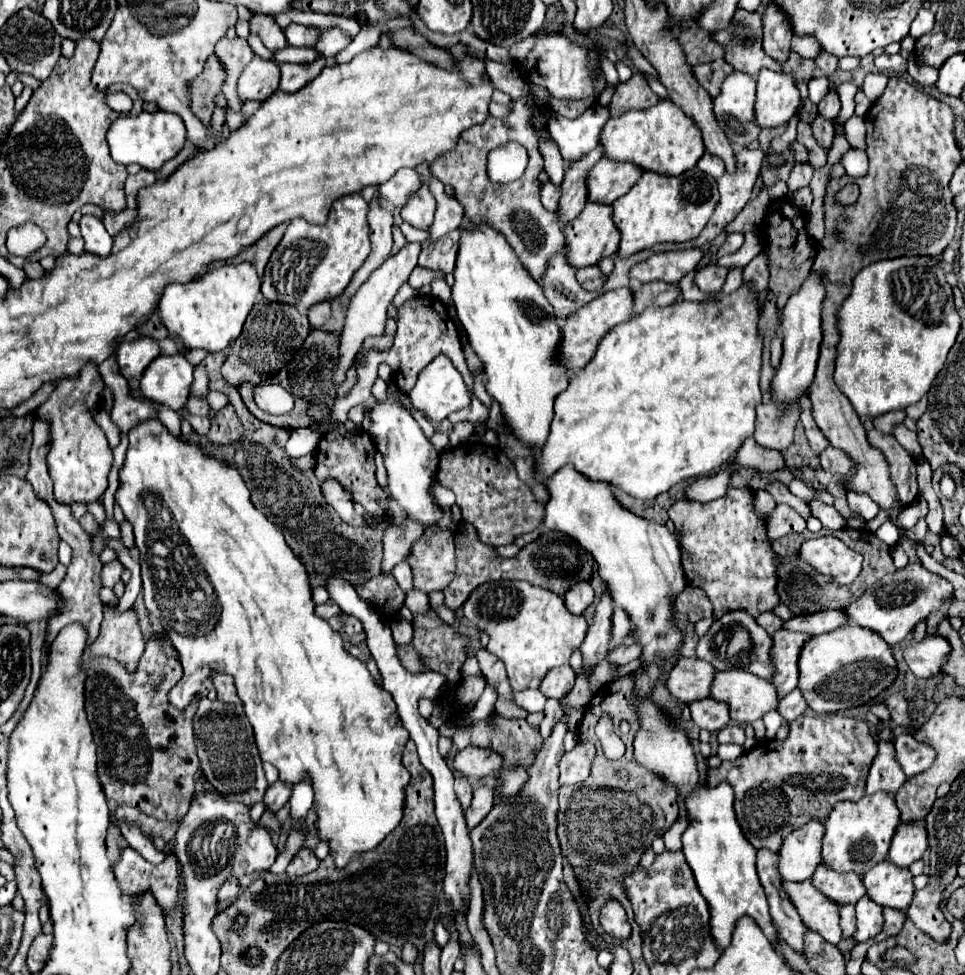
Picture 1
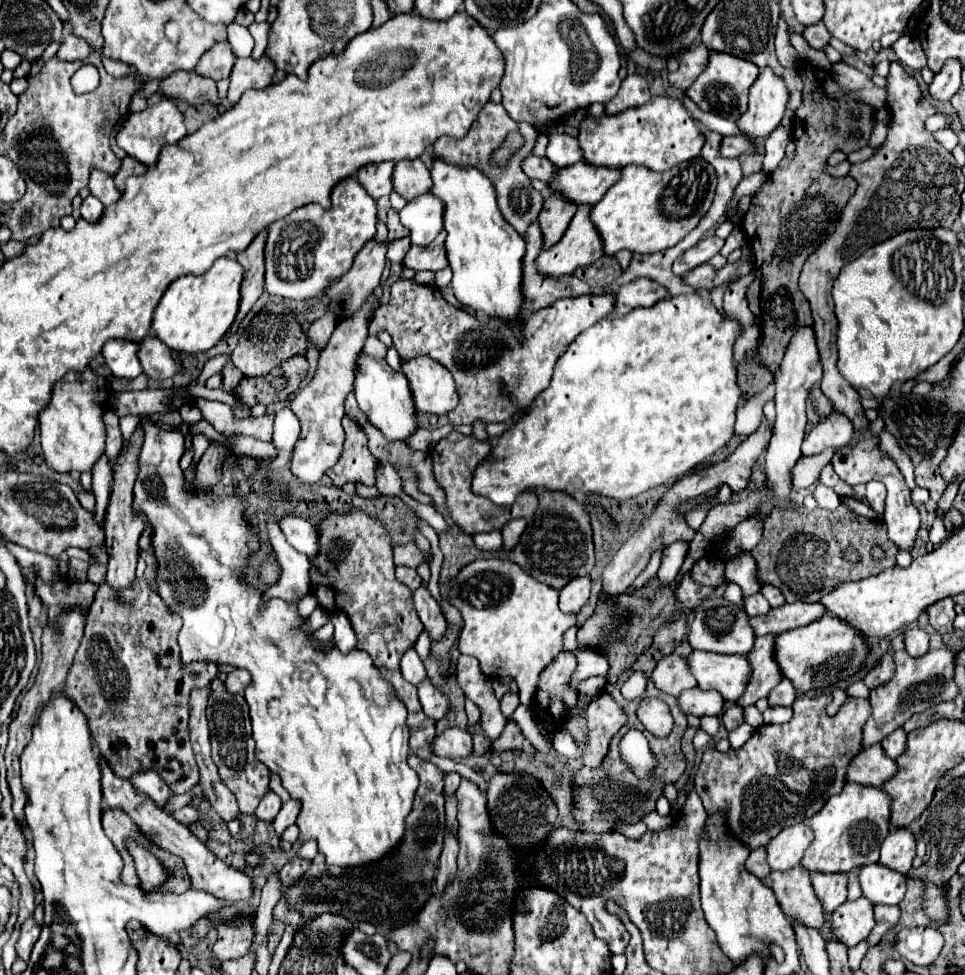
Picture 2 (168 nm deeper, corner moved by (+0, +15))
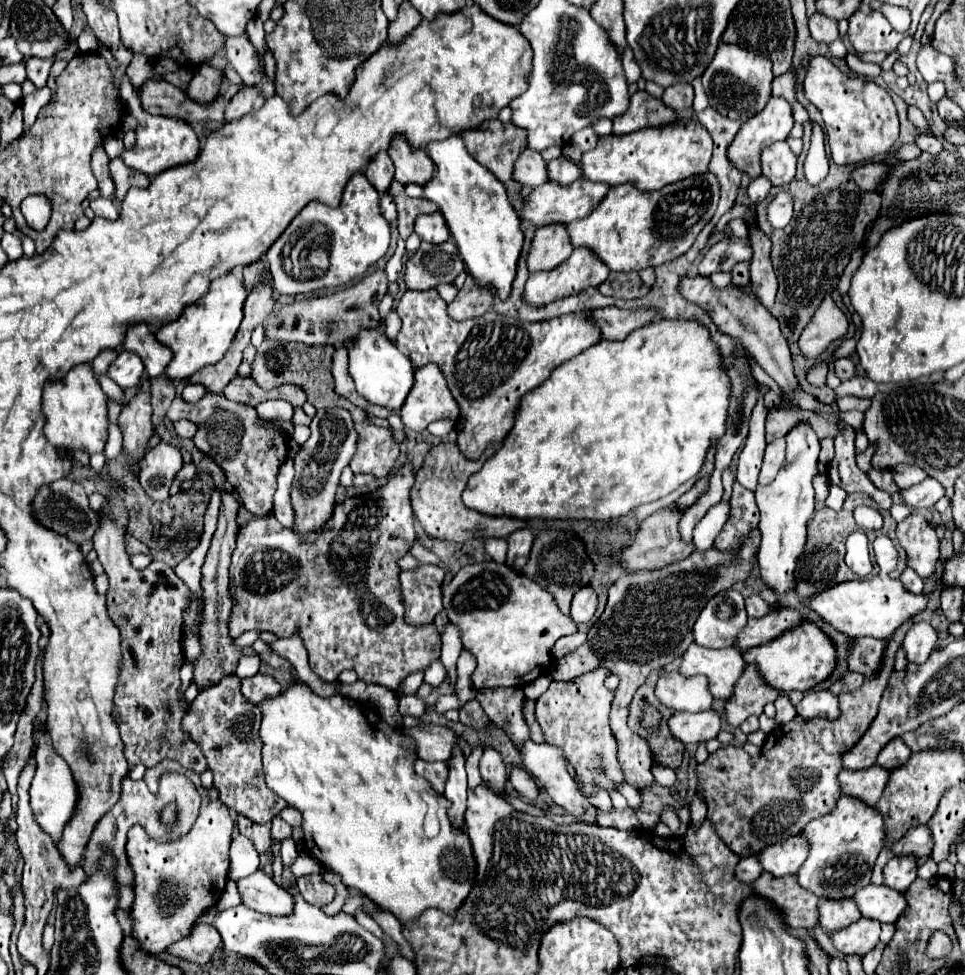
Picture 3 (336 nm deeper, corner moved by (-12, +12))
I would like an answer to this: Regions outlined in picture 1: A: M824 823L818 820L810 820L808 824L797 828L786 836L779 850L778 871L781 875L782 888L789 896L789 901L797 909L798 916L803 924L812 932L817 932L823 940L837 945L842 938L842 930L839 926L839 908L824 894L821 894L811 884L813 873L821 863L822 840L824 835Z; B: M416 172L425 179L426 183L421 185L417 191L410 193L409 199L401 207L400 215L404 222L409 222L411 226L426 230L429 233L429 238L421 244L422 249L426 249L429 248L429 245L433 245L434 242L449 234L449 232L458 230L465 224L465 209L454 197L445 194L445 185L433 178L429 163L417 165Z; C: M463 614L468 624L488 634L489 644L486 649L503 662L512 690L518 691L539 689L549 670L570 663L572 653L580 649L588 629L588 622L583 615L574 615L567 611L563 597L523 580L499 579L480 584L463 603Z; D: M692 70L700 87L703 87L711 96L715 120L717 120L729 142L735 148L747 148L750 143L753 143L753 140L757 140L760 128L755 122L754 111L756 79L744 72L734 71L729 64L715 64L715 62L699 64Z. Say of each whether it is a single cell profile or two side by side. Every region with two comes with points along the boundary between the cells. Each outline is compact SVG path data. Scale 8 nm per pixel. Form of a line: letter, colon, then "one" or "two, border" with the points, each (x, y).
A: two, border (810, 879), (796, 881), (782, 881)
B: two, border (427, 182), (429, 190), (435, 199), (435, 211), (432, 222), (425, 229)
C: one
D: two, border (734, 71), (721, 83), (718, 93), (711, 98)

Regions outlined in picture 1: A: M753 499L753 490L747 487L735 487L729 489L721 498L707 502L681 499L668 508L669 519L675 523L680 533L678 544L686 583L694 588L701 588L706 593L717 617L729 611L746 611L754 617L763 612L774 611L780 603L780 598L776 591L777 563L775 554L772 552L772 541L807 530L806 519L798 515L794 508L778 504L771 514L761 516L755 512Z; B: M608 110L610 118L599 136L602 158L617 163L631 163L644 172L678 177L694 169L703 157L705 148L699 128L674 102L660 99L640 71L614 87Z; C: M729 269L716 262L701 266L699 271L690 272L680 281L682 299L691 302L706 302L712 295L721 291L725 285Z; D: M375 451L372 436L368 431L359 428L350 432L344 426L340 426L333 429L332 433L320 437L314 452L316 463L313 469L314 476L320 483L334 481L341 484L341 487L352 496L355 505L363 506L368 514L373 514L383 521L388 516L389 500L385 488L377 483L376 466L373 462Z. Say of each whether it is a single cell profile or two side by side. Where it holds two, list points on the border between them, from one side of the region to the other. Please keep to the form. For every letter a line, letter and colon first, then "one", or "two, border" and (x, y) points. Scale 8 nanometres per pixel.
A: two, border (766, 516), (765, 529), (771, 541)
B: two, border (660, 99), (643, 110), (633, 109), (610, 118)
C: two, border (694, 273), (693, 281), (696, 286), (710, 296)
D: one

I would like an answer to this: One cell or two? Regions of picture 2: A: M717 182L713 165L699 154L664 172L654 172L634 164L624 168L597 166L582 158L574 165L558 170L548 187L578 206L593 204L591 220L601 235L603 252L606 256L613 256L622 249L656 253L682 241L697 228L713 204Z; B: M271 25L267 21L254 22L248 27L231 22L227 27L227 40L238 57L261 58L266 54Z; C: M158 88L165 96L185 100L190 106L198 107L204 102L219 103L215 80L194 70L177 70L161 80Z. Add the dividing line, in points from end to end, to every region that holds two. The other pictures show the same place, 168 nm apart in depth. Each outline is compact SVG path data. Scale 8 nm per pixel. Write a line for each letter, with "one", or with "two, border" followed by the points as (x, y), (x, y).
A: two, border (622, 168), (618, 179), (594, 206)
B: two, border (248, 27), (253, 39), (252, 55)
C: one

